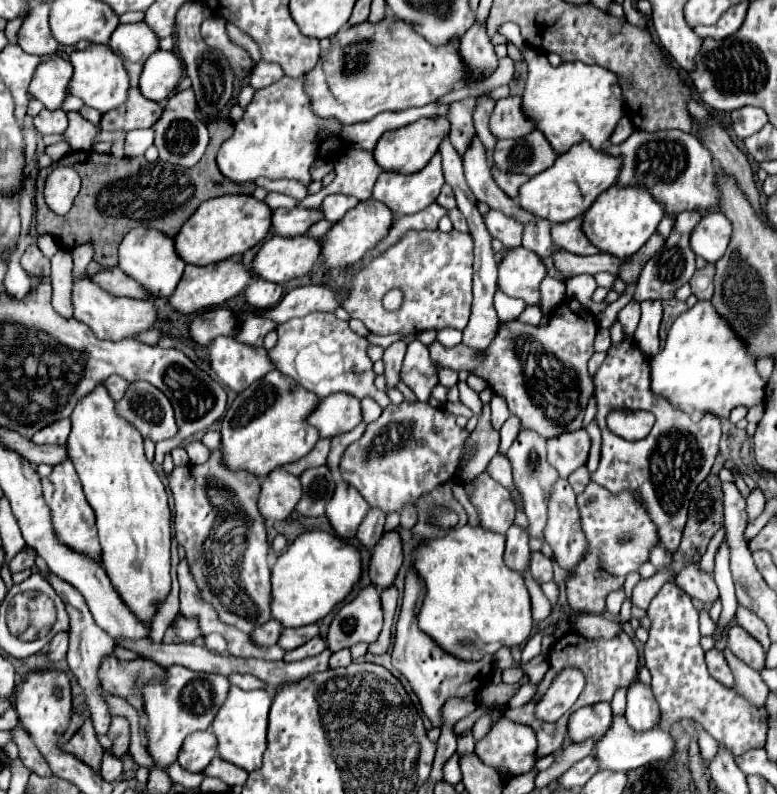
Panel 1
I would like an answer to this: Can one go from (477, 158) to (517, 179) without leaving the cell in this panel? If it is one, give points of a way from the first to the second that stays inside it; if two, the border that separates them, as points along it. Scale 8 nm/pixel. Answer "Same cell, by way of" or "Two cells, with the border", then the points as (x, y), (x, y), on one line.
Two cells, with the border (491, 158), (490, 171), (497, 186), (507, 196), (516, 199)

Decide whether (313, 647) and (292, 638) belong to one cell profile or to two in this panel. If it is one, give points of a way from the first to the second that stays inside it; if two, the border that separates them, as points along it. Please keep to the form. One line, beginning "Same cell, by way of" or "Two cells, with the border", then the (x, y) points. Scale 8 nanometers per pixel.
Two cells, with the border (285, 652), (299, 648), (299, 646), (303, 646), (303, 644), (319, 635)

